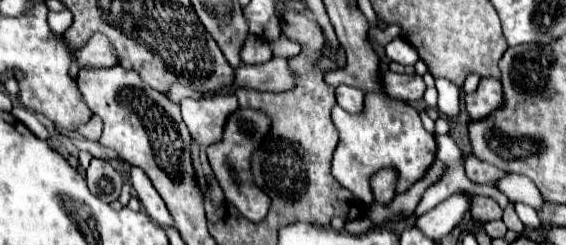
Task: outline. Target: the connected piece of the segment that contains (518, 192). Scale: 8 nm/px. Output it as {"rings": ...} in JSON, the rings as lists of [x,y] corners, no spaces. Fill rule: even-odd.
{"rings":[[[508,174],[505,178],[494,181],[497,188],[503,192],[511,201],[523,202],[534,209],[543,204],[543,197],[536,185],[526,176]]]}

